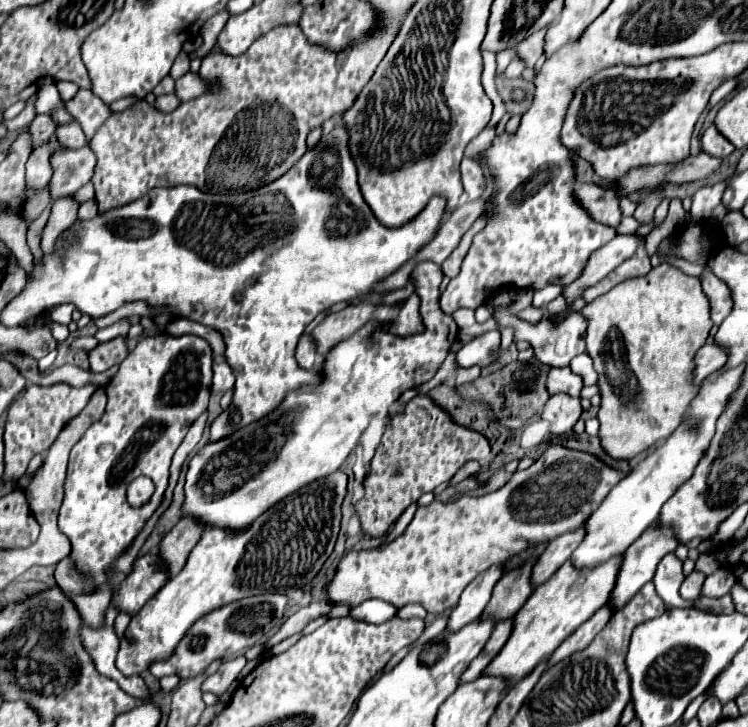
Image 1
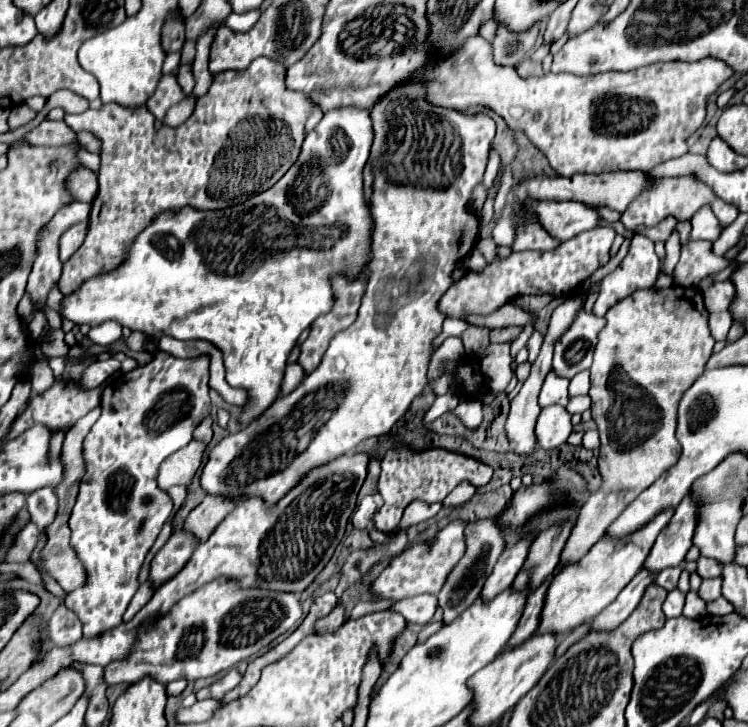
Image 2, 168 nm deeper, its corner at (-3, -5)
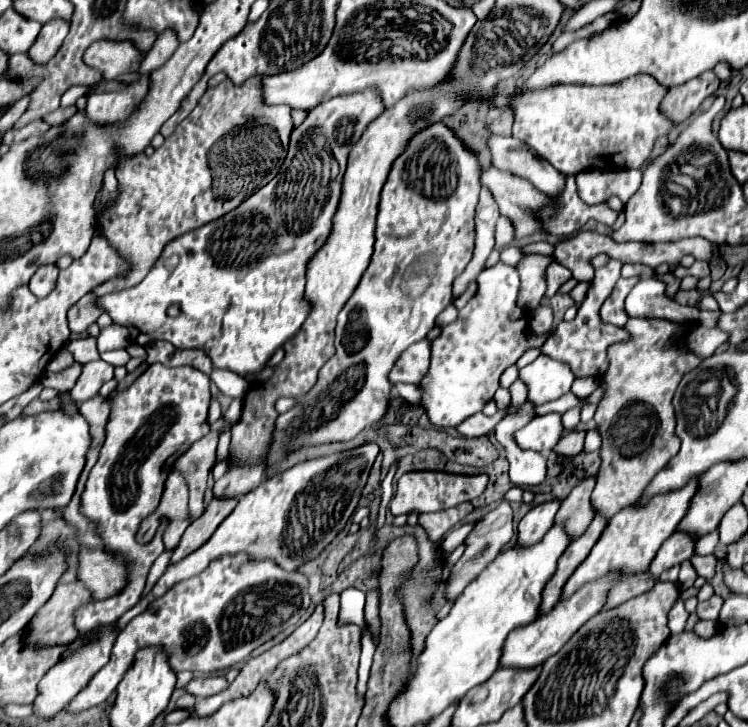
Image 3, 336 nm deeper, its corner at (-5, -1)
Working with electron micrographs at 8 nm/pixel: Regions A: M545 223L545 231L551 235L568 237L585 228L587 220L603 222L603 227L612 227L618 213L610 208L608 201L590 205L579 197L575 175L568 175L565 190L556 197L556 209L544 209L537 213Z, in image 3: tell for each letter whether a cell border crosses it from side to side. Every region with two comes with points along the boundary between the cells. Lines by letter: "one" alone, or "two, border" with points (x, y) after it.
A: one

